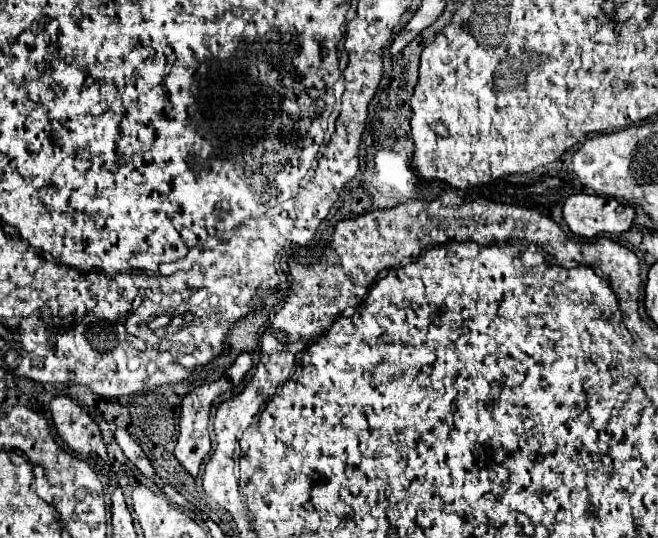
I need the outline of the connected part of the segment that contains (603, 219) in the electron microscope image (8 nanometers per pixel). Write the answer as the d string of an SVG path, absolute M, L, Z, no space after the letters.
M577 193L563 205L563 217L575 235L591 239L599 233L629 231L635 219L635 209L611 197Z

